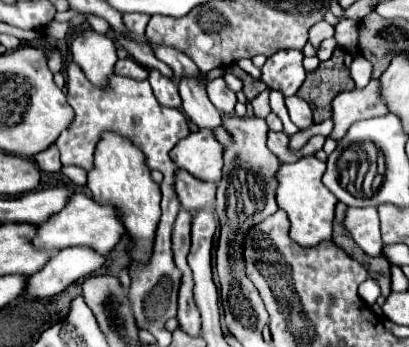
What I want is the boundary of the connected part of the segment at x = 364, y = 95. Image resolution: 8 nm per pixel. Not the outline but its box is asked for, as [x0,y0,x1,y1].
[331,79,385,141]

